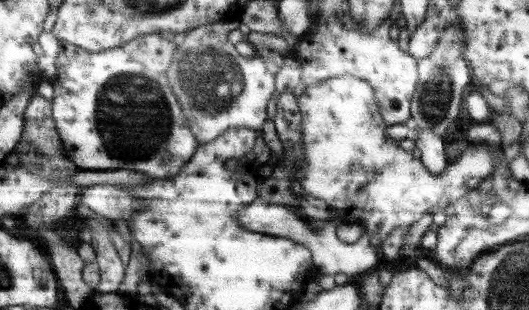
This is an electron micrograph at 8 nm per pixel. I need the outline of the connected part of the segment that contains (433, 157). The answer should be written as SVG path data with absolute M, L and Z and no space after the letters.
M420 130L418 134L413 133L413 138L421 151L423 164L434 174L442 174L442 171L449 165L446 161L445 138L430 130Z

